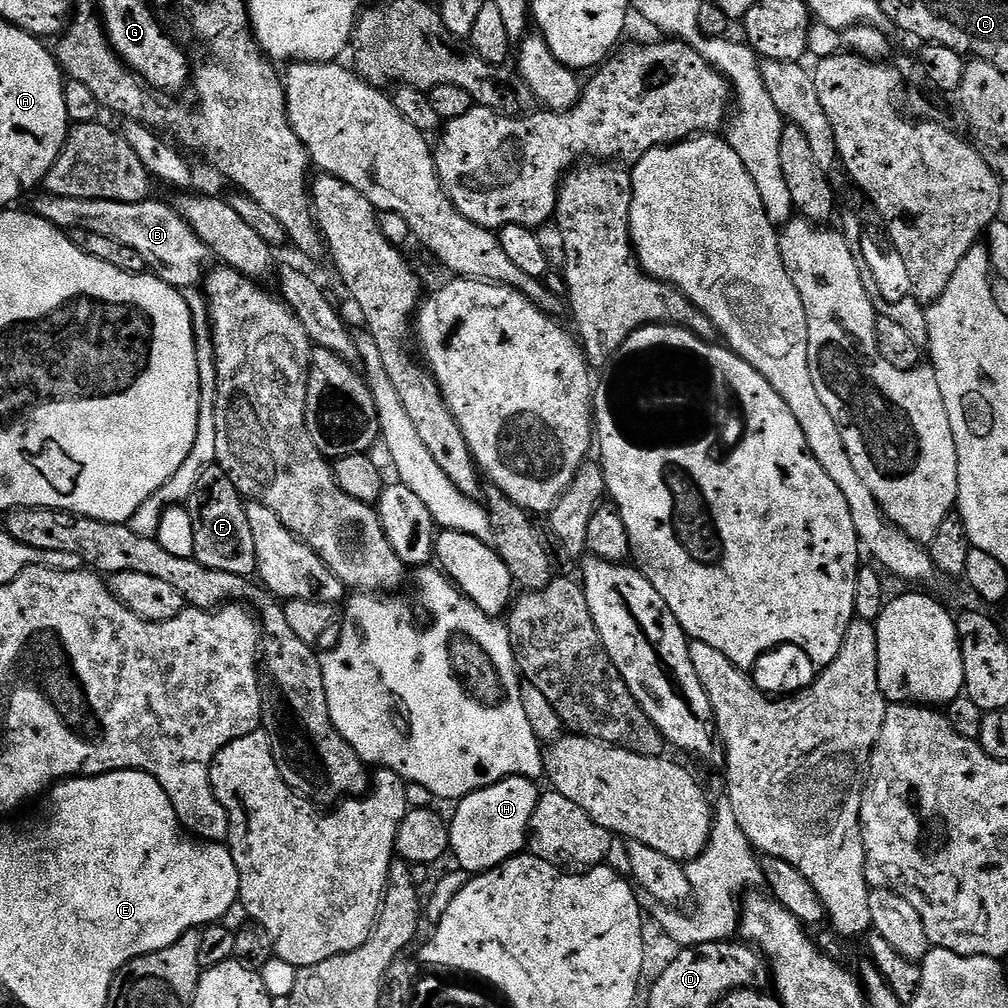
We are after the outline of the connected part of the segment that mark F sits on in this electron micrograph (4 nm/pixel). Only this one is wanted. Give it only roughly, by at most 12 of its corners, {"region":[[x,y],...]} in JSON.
{"region":[[218,466],[186,501],[194,558],[256,572],[246,500]]}

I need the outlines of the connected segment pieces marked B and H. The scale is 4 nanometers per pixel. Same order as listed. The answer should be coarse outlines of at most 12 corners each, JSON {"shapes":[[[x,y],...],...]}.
{"shapes":[[[37,195],[30,208],[138,250],[172,288],[205,279],[208,248],[171,203]],[[537,781],[474,790],[450,816],[451,855],[488,872],[529,843]]]}

